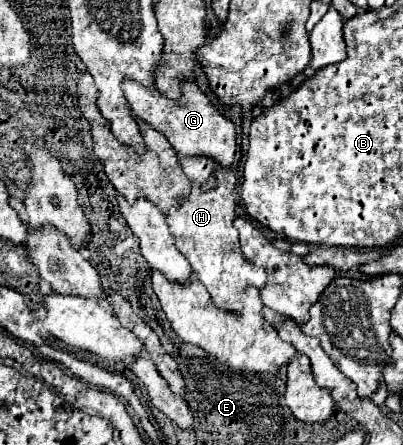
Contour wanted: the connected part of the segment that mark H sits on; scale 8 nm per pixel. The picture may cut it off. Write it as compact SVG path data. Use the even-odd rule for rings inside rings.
M179 157L179 161L183 167L183 173L191 181L191 195L183 201L183 205L179 209L173 209L167 223L169 223L169 231L173 233L173 237L177 241L177 249L191 261L193 271L197 273L197 277L203 281L203 285L211 293L213 303L225 311L233 311L235 315L245 313L245 317L249 317L251 313L261 313L261 317L271 325L291 321L289 317L283 317L281 313L275 313L267 306L264 306L263 316L263 302L260 292L267 283L265 269L261 269L245 259L241 245L239 245L239 233L233 227L235 207L237 207L237 177L235 177L235 173L231 169L219 167L217 163L213 163L207 157L203 157L203 159ZM209 179L215 179L217 185L213 189L205 191L203 185Z

